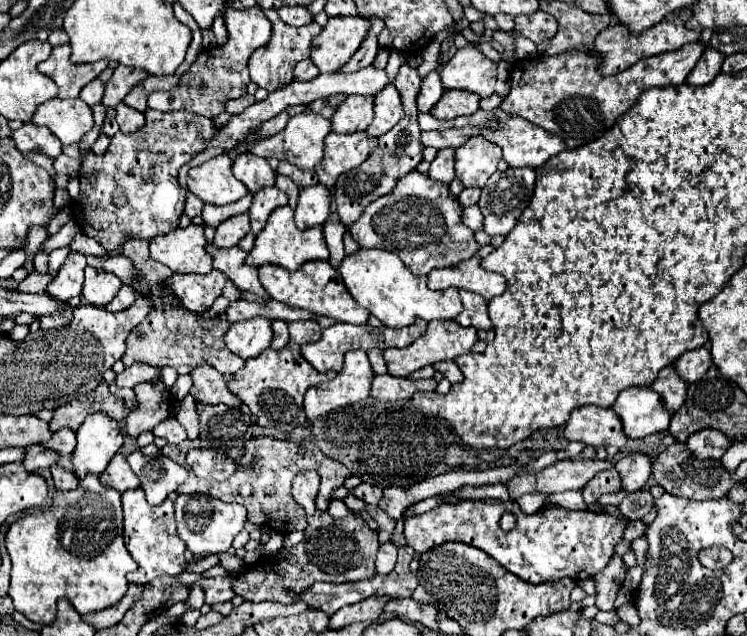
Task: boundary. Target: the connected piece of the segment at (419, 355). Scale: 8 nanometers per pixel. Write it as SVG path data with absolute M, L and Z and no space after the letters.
M434 320L434 322L428 322L426 334L422 338L418 338L416 342L412 342L410 346L388 348L384 352L384 360L386 360L388 372L392 376L406 376L408 378L412 372L416 372L428 364L434 364L440 360L454 360L456 356L470 352L470 348L476 344L476 340L478 340L478 334L474 328L462 328L456 320Z

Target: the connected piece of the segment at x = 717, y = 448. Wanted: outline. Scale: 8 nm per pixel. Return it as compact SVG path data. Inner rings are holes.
M702 430L690 434L690 440L686 440L686 448L694 454L698 460L720 460L724 452L730 448L730 438L726 438L720 430Z

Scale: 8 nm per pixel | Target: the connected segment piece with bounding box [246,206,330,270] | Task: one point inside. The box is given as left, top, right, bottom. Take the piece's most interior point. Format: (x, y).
(279, 242)

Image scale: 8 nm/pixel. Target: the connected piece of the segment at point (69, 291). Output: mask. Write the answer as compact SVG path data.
M70 252L70 256L66 258L66 262L60 268L58 276L50 282L48 292L54 298L60 298L60 300L68 300L72 296L80 296L84 268L86 268L86 256L80 254L80 252Z

